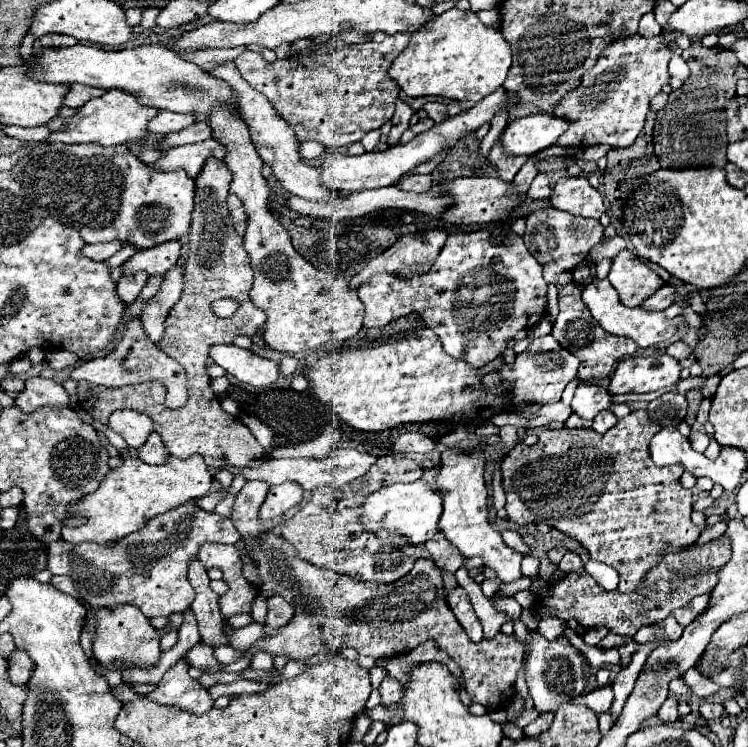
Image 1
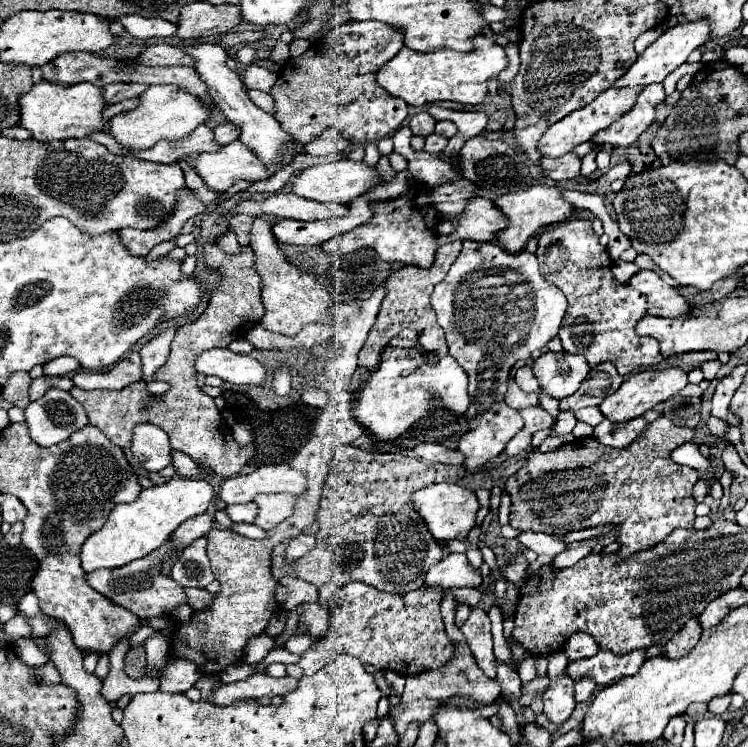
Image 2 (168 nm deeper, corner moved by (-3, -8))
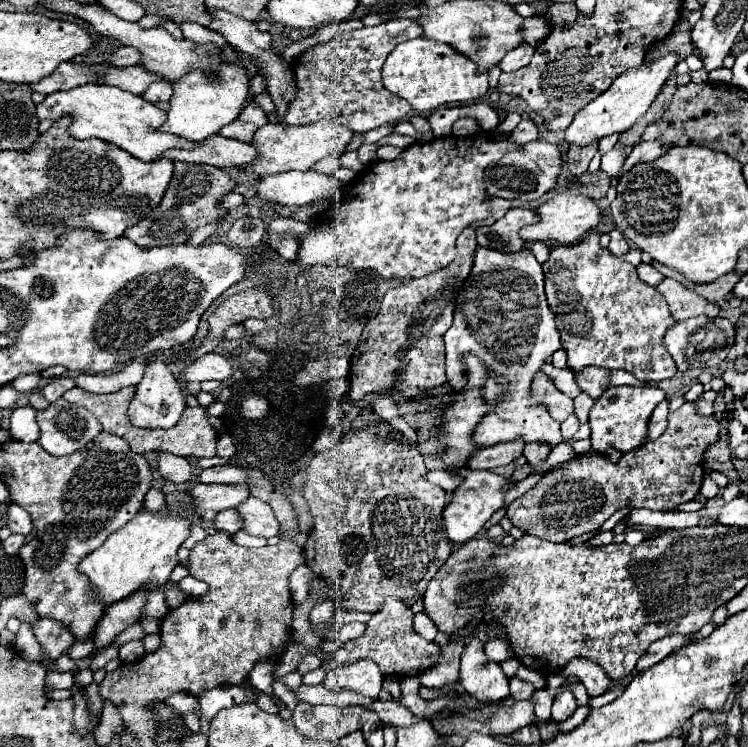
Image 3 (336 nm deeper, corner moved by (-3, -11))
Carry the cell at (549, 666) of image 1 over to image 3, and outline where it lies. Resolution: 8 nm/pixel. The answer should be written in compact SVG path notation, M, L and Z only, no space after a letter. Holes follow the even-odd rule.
M563 692L559 694L555 700L553 700L553 712L551 712L551 718L553 720L567 720L573 712L575 712L577 704L575 704L575 698L571 692Z

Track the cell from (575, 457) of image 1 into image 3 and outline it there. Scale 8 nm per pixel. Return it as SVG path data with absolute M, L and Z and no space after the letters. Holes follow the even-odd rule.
M685 402L669 416L659 440L623 454L619 462L611 462L601 452L579 454L563 462L543 474L529 492L513 500L511 508L507 508L507 518L515 528L537 538L567 542L579 534L597 530L621 508L677 510L679 504L695 500L699 494L703 482L703 452L717 438L717 420L713 416L699 416L693 402Z

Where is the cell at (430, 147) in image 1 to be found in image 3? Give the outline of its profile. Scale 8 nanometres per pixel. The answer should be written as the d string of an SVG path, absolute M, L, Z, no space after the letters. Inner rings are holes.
M293 170L293 172L283 172L279 176L267 176L267 180L259 180L255 186L257 186L257 194L267 202L273 202L273 204L277 202L281 206L305 206L319 198L333 196L339 182L331 174L323 174L323 172L315 172L315 170L305 170L305 172Z

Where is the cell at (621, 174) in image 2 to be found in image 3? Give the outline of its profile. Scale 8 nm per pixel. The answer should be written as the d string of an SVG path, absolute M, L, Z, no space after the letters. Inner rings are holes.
M641 142L639 146L635 146L631 150L631 154L625 158L625 164L621 168L621 172L617 174L617 178L621 178L625 172L629 172L635 164L639 162L651 162L655 158L659 158L663 154L663 146L659 142Z

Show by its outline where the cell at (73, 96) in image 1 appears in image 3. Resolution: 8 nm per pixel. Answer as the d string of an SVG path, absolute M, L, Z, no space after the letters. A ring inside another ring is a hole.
M161 80L161 82L153 82L147 92L143 92L143 98L149 100L149 102L161 102L161 100L169 100L171 96L171 88L169 88L169 82L167 80Z

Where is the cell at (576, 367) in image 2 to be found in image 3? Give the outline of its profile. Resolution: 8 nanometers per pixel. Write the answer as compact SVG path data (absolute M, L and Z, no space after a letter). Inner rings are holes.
M587 366L587 368L583 368L581 372L573 372L573 376L575 376L575 382L577 382L579 390L597 400L597 398L603 394L603 390L605 390L607 372L609 372L609 370L605 370L605 368Z

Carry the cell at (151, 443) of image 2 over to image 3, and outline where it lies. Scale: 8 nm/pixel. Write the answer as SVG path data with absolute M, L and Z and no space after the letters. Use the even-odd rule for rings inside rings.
M157 450L157 470L165 480L171 482L191 480L191 464L185 458L165 450Z

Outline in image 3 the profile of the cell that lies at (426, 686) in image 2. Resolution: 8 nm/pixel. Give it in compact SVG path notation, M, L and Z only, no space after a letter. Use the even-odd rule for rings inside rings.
M511 678L509 688L511 688L513 700L529 700L535 694L535 686L531 682L525 682L525 680L519 680L519 678Z

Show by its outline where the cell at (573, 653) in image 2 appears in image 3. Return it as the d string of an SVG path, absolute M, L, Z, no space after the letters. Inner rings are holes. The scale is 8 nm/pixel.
M573 658L569 660L569 664L565 664L559 672L559 676L567 678L569 674L575 674L577 678L581 678L581 682L585 684L589 696L599 696L607 690L607 686L611 684L611 678L591 660L587 658Z

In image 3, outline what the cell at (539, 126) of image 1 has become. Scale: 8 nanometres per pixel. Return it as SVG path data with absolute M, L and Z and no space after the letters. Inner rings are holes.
M669 52L667 56L661 56L651 64L641 64L639 68L631 68L625 74L617 76L601 96L597 96L591 104L587 104L575 114L573 122L565 130L563 142L569 146L585 146L595 140L601 140L603 136L625 132L627 128L631 128L649 110L651 102L657 98L659 90L663 88L679 60L681 58L677 52Z

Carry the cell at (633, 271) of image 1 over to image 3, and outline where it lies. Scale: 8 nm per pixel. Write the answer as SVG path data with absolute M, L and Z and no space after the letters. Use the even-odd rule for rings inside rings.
M665 278L663 282L659 282L655 286L655 290L667 302L673 320L687 320L687 318L695 318L695 316L701 316L701 314L715 318L719 314L717 304L707 302L705 298L701 298L699 294L685 288L681 282L677 282L673 278Z

